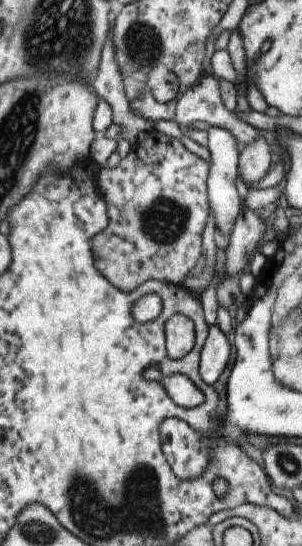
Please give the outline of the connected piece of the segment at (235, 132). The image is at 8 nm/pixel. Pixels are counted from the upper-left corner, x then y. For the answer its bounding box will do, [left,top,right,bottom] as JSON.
[174,75,262,145]

